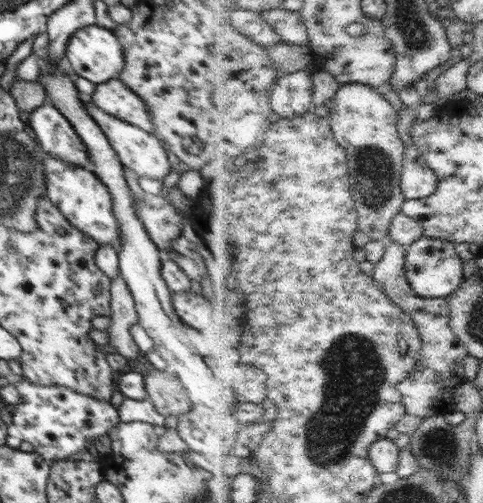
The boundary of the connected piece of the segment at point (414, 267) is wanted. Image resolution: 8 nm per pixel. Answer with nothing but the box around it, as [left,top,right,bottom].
[407,235,464,298]

